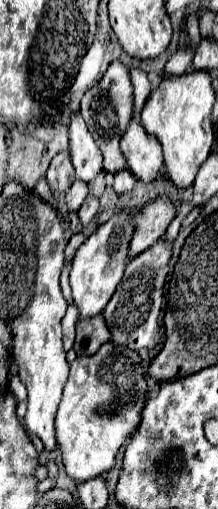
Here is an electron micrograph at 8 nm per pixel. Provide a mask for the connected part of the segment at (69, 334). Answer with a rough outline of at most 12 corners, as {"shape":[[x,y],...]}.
{"shape":[[75,304],[63,316],[63,344],[71,350],[75,342],[75,322],[79,310]]}

